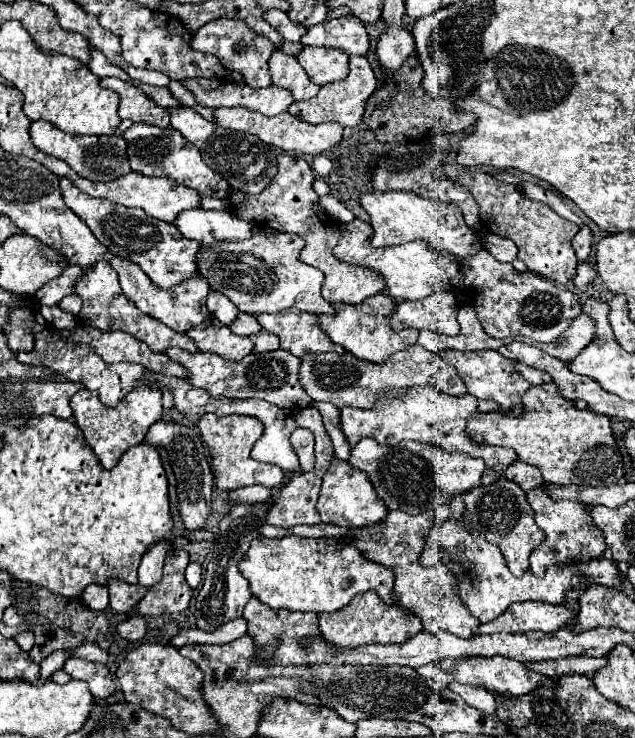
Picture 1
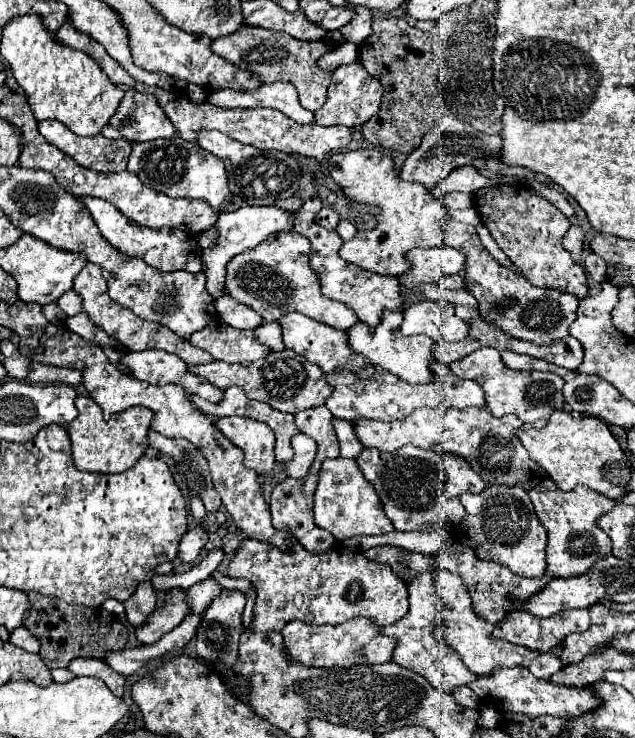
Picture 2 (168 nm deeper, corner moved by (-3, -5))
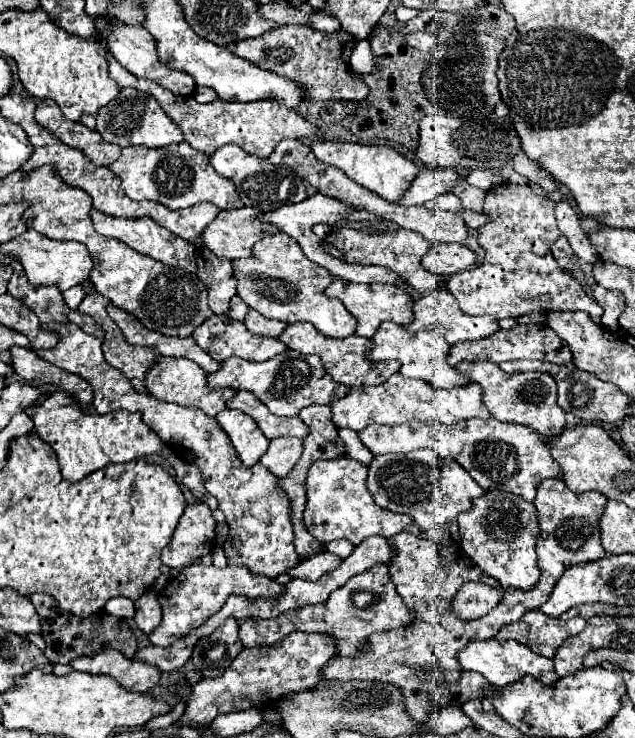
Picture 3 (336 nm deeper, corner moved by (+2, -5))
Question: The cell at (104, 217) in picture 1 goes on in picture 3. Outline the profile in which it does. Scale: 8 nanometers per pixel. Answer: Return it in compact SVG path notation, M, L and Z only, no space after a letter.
M92 209L92 223L94 223L94 229L100 233L100 235L106 235L106 237L114 237L118 241L124 241L128 247L132 247L134 251L142 253L142 255L148 255L156 261L162 261L166 265L180 265L182 269L190 271L190 273L196 273L196 257L194 257L194 245L188 243L186 239L174 235L172 231L168 231L166 227L158 225L154 219L150 217L142 217L142 219L122 219L122 217L110 217L110 215L104 215L100 213L98 209Z

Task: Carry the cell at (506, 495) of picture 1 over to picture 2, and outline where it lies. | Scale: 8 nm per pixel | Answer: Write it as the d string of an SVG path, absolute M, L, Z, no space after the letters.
M489 485L485 491L473 495L463 493L461 503L465 517L455 529L459 543L471 547L479 559L497 561L521 577L541 577L545 571L547 531L539 523L529 493L523 487Z

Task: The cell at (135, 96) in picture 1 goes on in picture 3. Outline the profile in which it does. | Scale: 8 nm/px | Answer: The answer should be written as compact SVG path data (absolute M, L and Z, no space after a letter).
M120 89L118 97L106 103L96 113L96 129L102 135L104 141L130 147L130 145L144 145L150 149L166 147L170 143L182 143L182 131L180 127L162 111L162 107L156 103L156 99L150 93L138 91L138 89Z

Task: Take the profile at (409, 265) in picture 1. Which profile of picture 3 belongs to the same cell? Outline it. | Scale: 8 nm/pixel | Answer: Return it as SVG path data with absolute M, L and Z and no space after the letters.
M436 243L426 251L426 271L436 277L448 277L460 273L476 263L478 255L460 243Z

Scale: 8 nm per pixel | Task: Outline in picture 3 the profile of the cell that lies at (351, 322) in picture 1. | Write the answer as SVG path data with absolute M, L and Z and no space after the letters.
M386 321L386 323L380 325L380 329L374 335L372 343L374 343L374 347L370 349L368 359L400 359L402 361L400 373L404 377L414 377L414 379L428 381L436 389L450 389L450 387L472 383L466 375L462 375L460 371L456 371L456 367L448 365L446 357L448 357L450 345L448 345L448 341L444 339L444 335L440 331L426 329L426 331L410 333L402 325Z

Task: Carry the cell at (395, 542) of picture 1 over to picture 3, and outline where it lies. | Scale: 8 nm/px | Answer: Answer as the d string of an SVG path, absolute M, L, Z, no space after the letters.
M486 639L482 643L470 643L470 647L464 647L458 653L458 661L464 671L476 671L476 673L484 675L492 685L498 685L498 687L506 687L510 683L516 683L524 675L532 675L534 679L538 679L544 685L556 683L556 671L554 671L552 659L534 655L526 645L522 645L518 641L500 643L496 639Z

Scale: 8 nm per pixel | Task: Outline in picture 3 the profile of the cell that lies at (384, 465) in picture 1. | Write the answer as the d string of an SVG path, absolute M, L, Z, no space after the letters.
M418 449L406 455L386 453L374 457L368 467L368 489L374 495L376 505L392 511L406 513L414 519L408 531L420 539L436 541L438 545L458 545L458 513L472 507L472 499L484 493L482 487L462 469L454 459L442 459L434 451Z

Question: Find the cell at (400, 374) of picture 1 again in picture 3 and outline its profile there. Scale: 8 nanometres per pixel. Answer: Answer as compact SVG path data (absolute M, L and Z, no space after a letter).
M394 373L380 385L362 385L352 387L350 393L332 407L332 421L340 427L350 427L354 431L362 431L372 423L386 423L386 425L400 425L406 421L424 421L424 423L440 423L440 425L454 425L458 421L466 421L472 417L488 419L490 413L482 403L482 387L478 383L452 387L446 391L430 387L430 383L418 379L406 379L400 373Z

